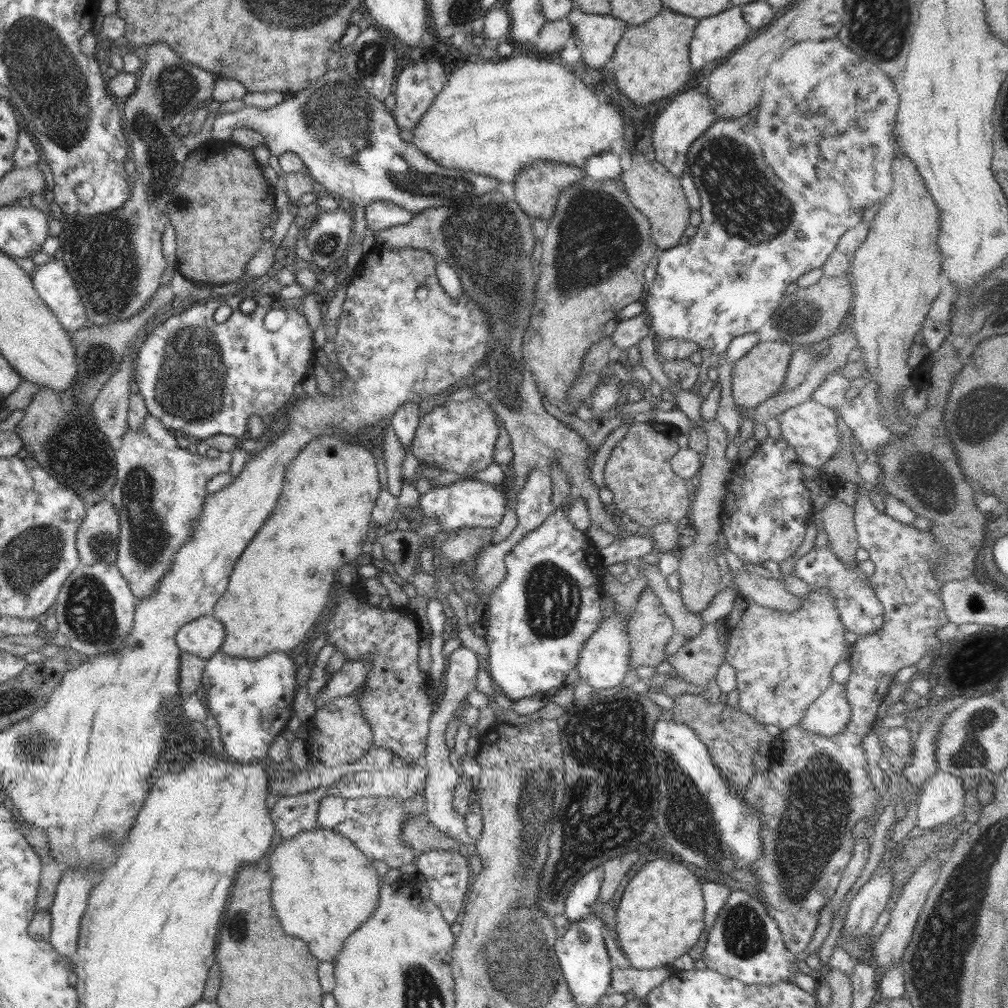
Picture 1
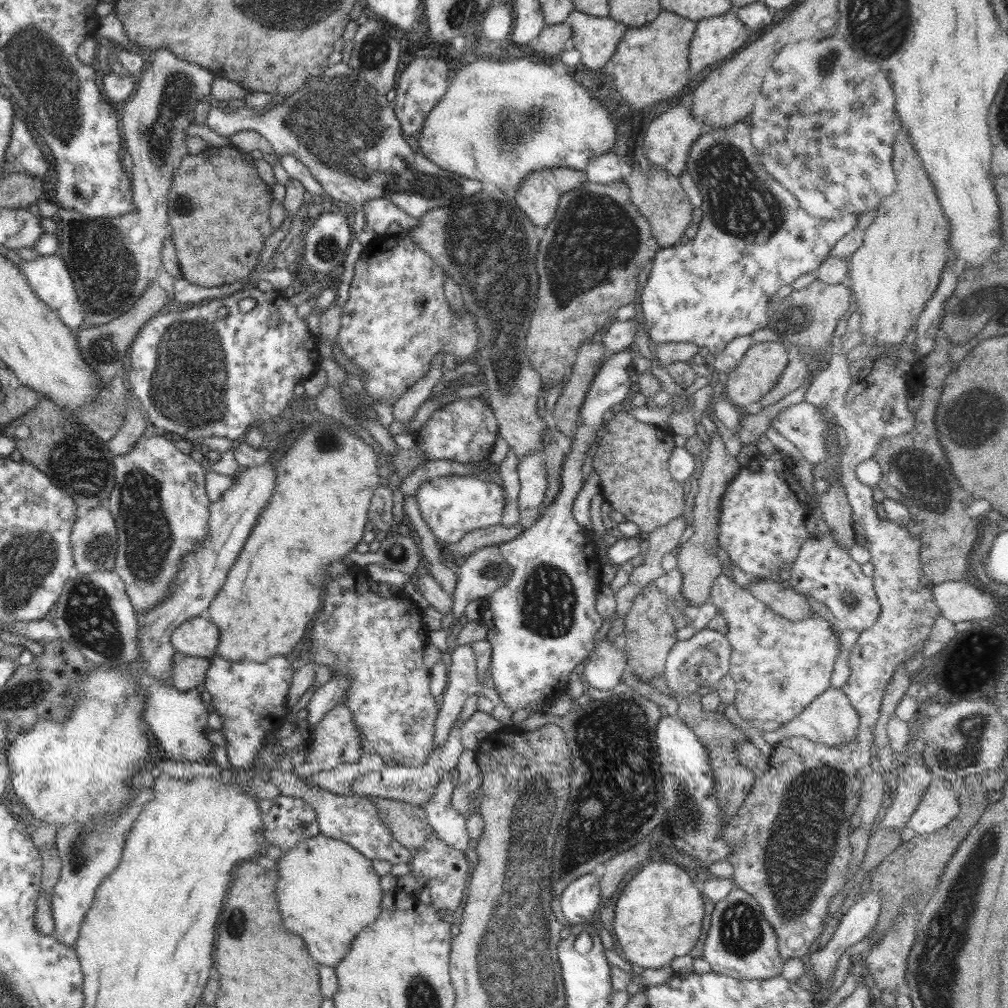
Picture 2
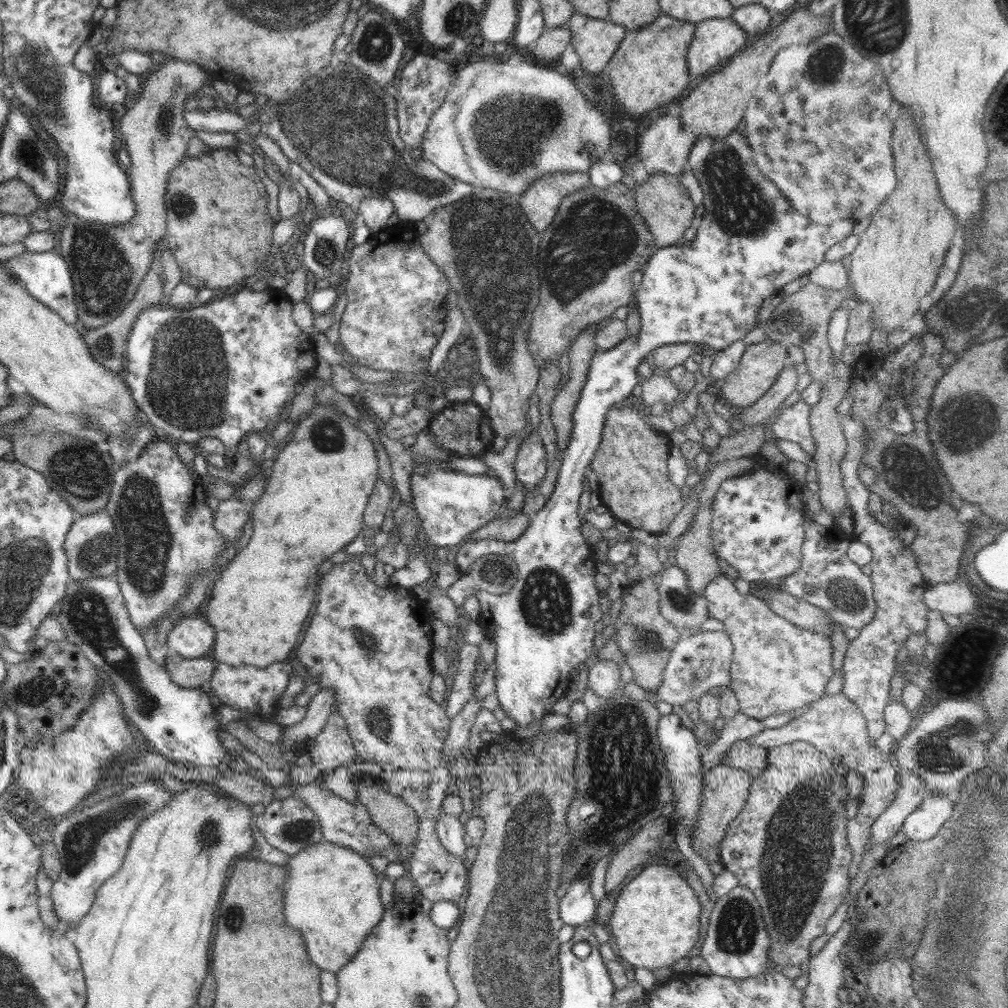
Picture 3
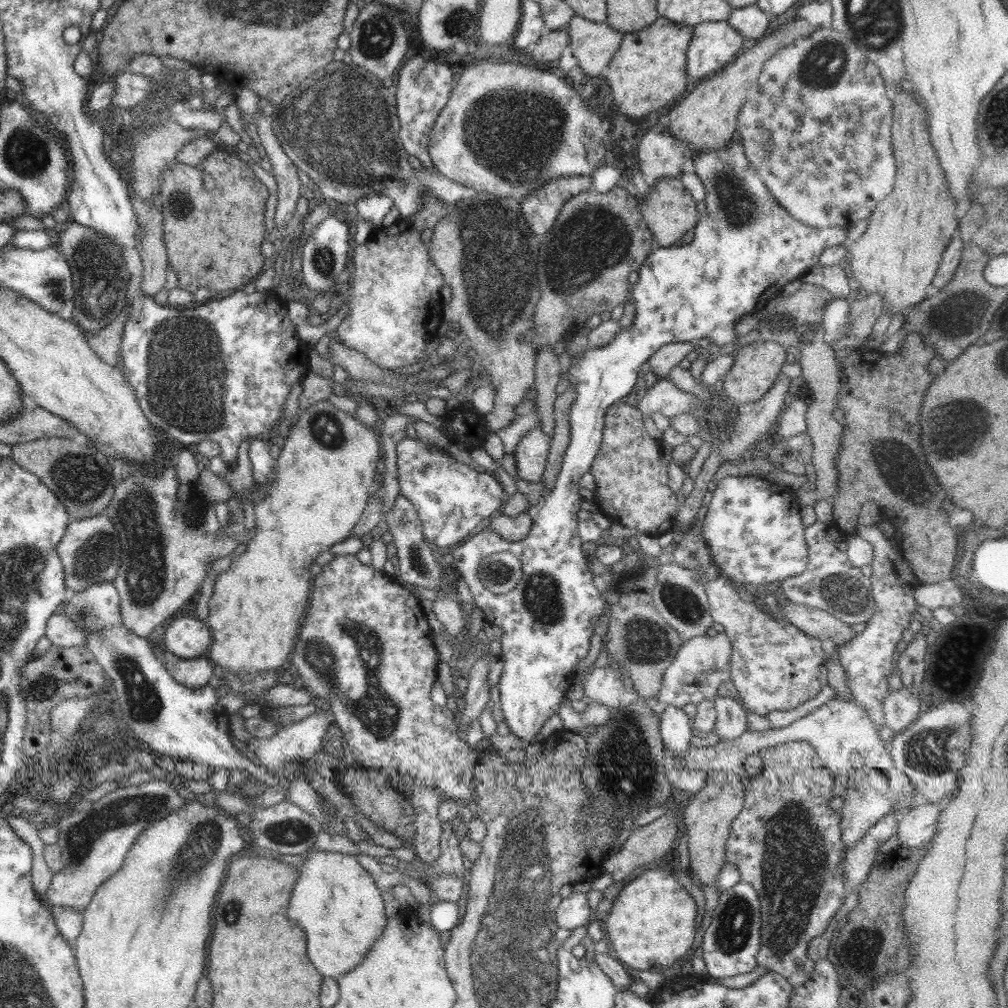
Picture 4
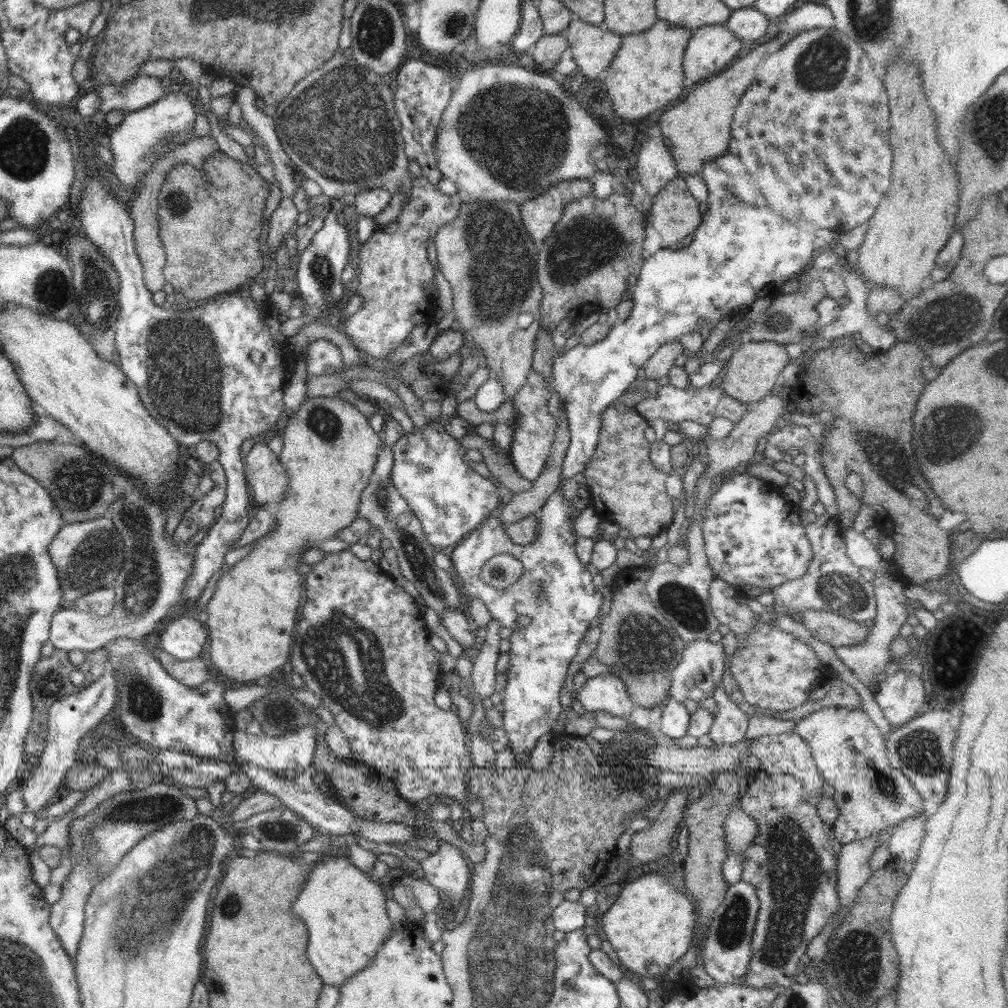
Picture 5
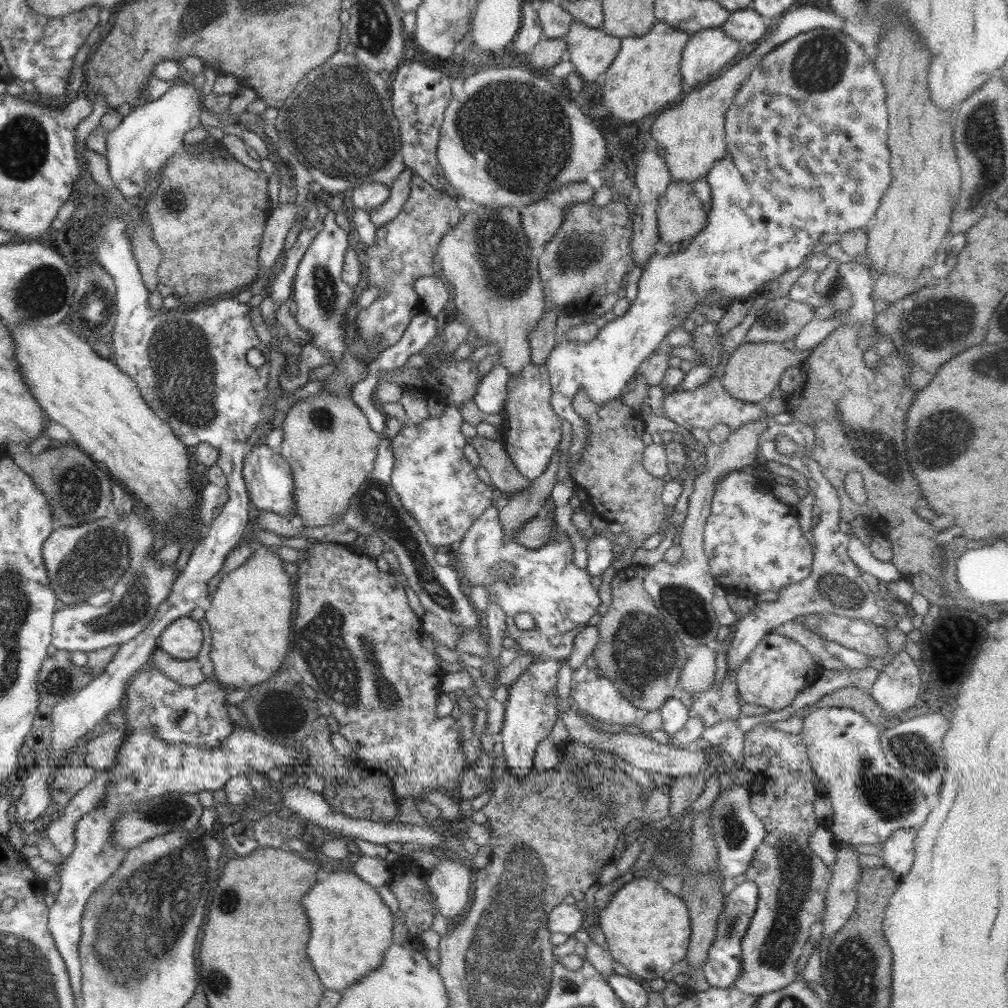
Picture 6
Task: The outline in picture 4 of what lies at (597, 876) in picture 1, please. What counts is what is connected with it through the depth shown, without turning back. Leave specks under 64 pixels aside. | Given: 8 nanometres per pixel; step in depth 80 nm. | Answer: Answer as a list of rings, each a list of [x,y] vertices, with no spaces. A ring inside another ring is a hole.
[[[573,891],[568,898],[561,900],[561,904],[555,910],[558,927],[570,931],[587,926],[595,916],[591,912],[587,894],[584,892]]]

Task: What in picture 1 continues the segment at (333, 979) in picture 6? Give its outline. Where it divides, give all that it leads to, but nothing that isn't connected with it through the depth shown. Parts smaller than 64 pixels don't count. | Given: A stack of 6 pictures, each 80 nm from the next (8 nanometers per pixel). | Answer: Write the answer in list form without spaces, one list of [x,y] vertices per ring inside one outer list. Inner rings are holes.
[[[317,825],[314,830],[303,830],[288,840],[276,841],[266,859],[270,861],[268,872],[273,876],[270,902],[286,935],[304,940],[310,954],[318,960],[334,962],[348,937],[364,925],[378,907],[382,881],[372,860],[340,832]]]

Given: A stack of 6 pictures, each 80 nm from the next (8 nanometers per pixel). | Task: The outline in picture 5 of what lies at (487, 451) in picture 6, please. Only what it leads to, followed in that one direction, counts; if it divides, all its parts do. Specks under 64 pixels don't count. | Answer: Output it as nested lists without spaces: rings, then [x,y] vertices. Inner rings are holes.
[[[476,433],[468,434],[467,436],[459,439],[460,446],[464,450],[478,450],[482,455],[483,463],[490,471],[492,482],[495,482],[501,490],[510,491],[513,493],[521,493],[526,490],[532,489],[534,482],[525,480],[515,470],[515,466],[506,458],[506,454],[502,451],[496,454],[494,446],[488,442],[488,439],[477,436]]]

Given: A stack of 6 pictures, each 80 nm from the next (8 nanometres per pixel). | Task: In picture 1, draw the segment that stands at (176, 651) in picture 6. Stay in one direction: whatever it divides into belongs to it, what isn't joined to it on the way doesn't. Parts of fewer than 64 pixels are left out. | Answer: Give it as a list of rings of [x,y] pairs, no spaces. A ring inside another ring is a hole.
[[[204,615],[180,626],[175,639],[184,652],[209,659],[220,651],[225,636],[224,625],[210,615]]]

